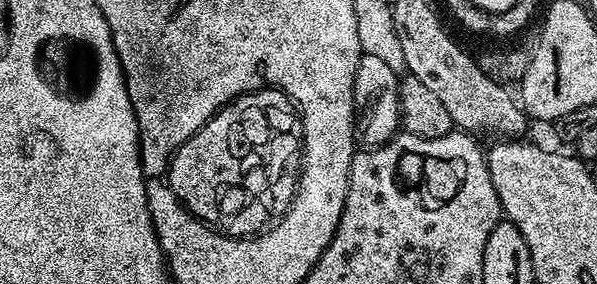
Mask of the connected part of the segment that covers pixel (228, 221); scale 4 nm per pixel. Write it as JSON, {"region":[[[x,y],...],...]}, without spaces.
{"region":[[[204,125],[177,149],[177,153],[171,158],[171,168],[167,170],[165,180],[168,187],[185,206],[191,210],[201,222],[208,227],[222,231],[225,235],[246,237],[260,234],[272,222],[271,214],[282,212],[290,203],[297,190],[297,181],[265,181],[265,191],[251,191],[247,197],[245,187],[231,187],[231,203],[229,207],[215,217],[215,209],[211,205],[211,189],[217,189],[217,181],[221,181],[221,173],[243,173],[237,167],[237,161],[241,159],[241,153],[229,153],[229,143],[223,141],[223,129]]]}

